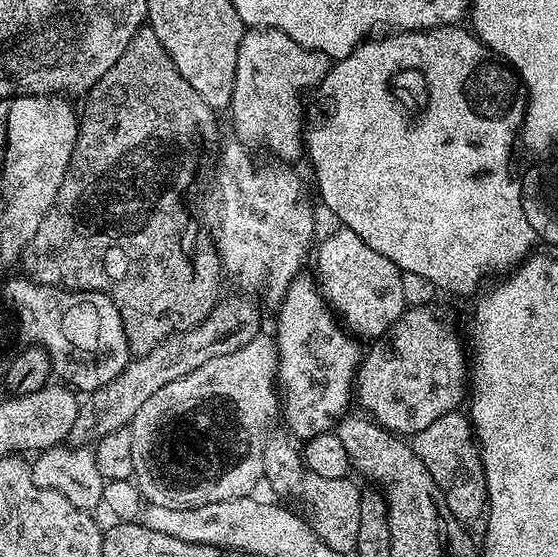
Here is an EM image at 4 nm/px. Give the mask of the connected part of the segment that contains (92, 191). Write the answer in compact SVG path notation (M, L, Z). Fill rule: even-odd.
M143 27L135 33L124 55L120 55L120 59L116 59L116 63L112 63L112 67L104 71L102 78L85 94L84 100L86 100L86 110L81 110L80 113L78 139L74 148L74 157L70 160L70 170L64 175L64 183L60 183L60 191L48 215L44 215L44 223L36 227L36 235L32 235L32 239L22 251L21 272L39 285L57 285L59 289L72 289L84 293L103 293L105 297L112 298L116 311L120 311L124 335L130 344L131 354L134 357L143 357L148 355L148 351L162 344L166 338L200 324L213 311L220 299L220 296L218 297L220 262L217 256L198 257L193 261L189 251L186 250L186 232L190 229L190 213L186 210L186 192L194 185L194 176L202 165L202 156L205 155L206 149L219 144L218 121L214 118L217 116L215 110L210 109L208 103L200 99L200 95L196 95L196 90L188 84L188 79L184 79L180 71L176 71L176 63L172 63L168 51L164 51L160 39L156 39L156 35L149 27Z

